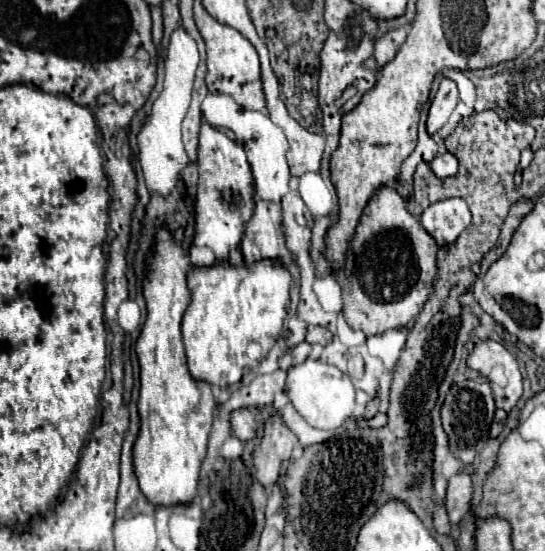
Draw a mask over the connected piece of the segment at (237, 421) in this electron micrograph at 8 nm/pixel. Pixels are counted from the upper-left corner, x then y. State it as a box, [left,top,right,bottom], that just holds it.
[231,408,257,442]

